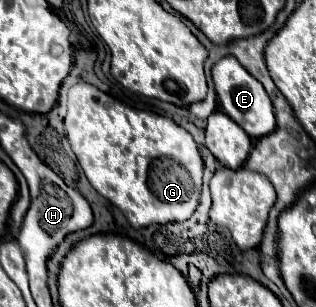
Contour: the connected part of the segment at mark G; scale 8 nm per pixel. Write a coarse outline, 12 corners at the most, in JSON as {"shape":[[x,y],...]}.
{"shape":[[87,82],[63,124],[133,228],[195,212],[203,160],[171,118]]}

